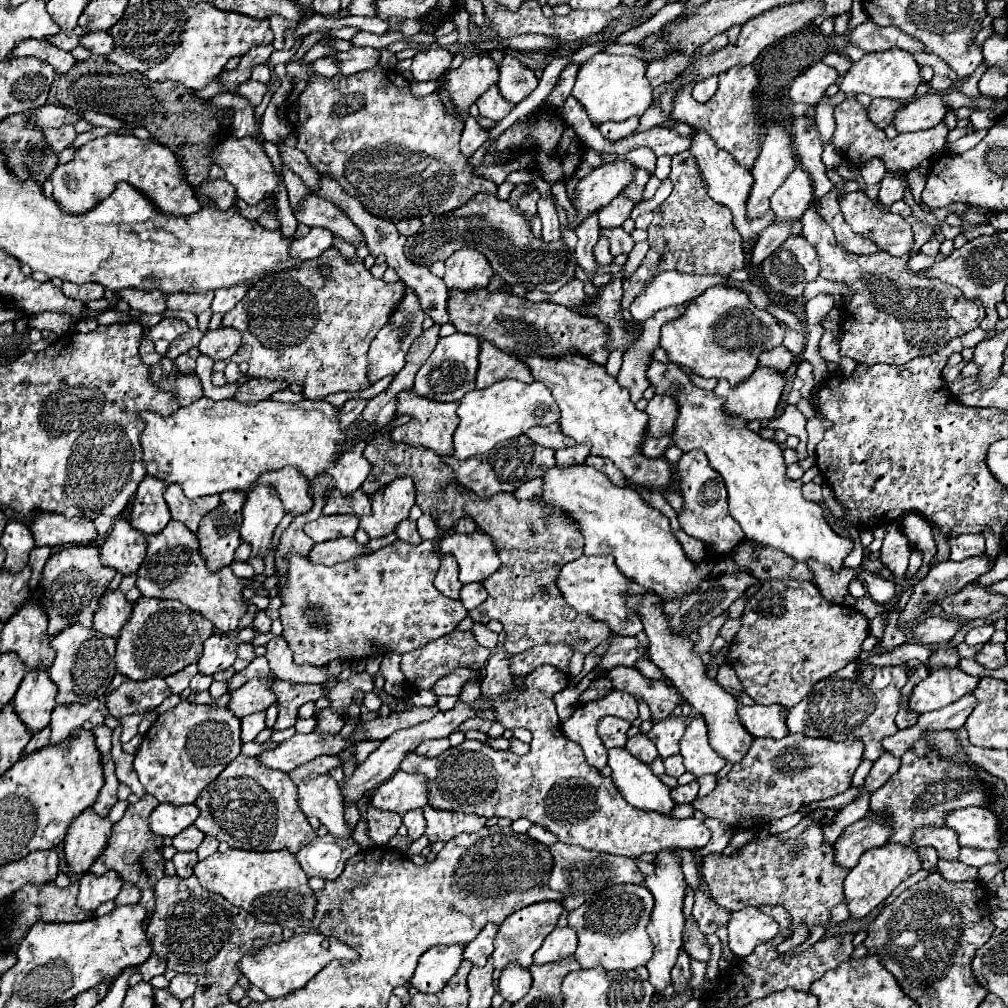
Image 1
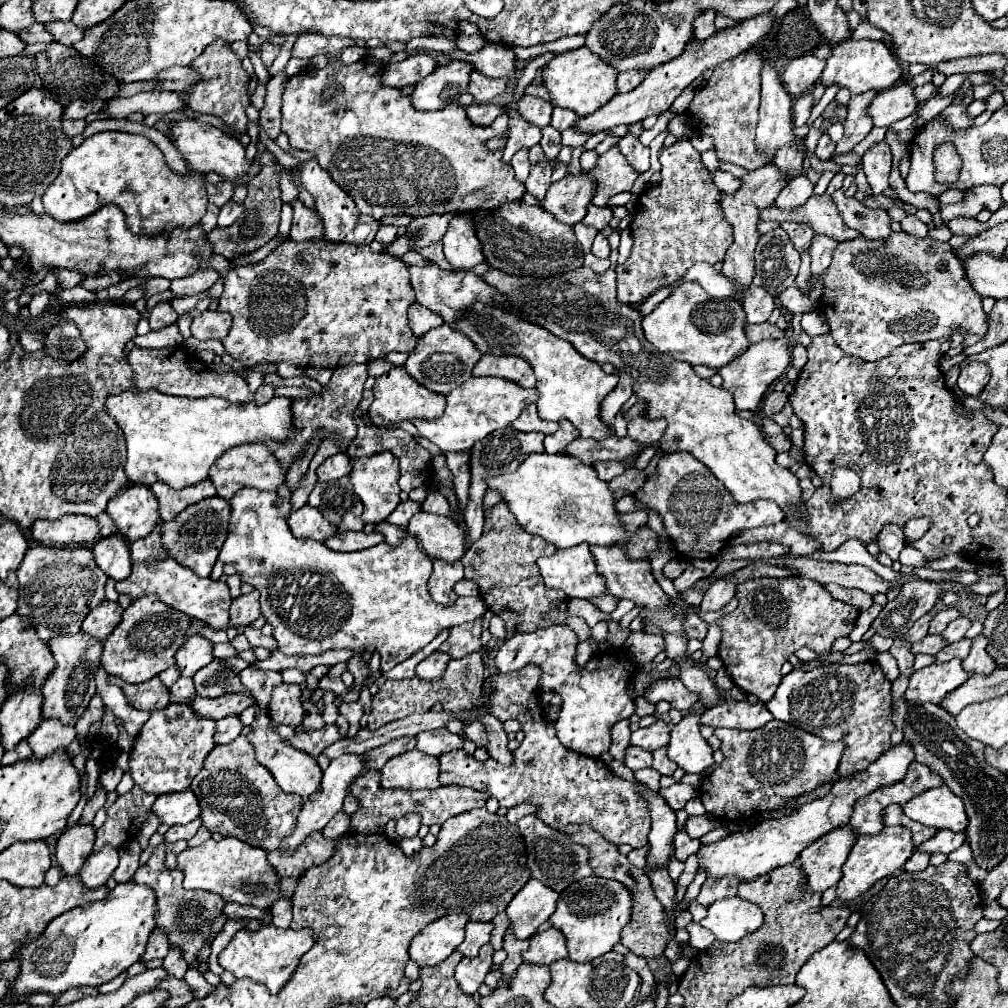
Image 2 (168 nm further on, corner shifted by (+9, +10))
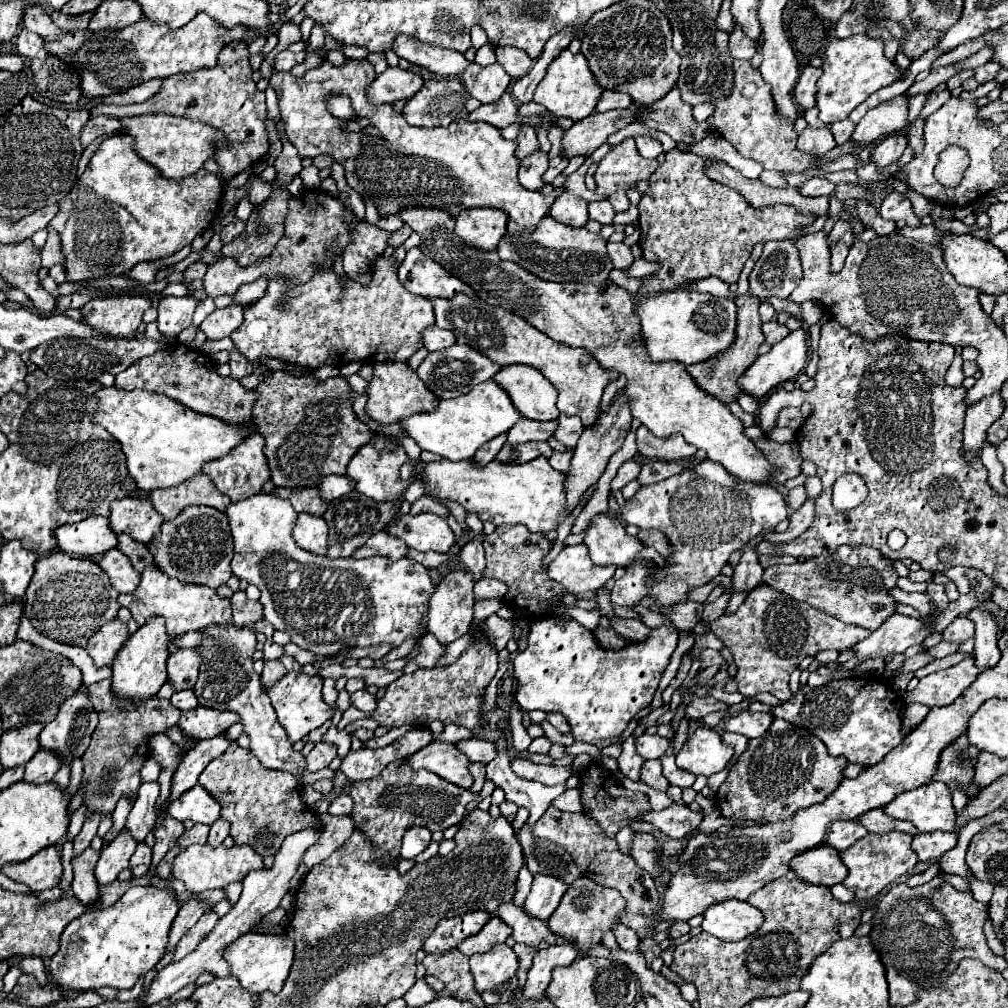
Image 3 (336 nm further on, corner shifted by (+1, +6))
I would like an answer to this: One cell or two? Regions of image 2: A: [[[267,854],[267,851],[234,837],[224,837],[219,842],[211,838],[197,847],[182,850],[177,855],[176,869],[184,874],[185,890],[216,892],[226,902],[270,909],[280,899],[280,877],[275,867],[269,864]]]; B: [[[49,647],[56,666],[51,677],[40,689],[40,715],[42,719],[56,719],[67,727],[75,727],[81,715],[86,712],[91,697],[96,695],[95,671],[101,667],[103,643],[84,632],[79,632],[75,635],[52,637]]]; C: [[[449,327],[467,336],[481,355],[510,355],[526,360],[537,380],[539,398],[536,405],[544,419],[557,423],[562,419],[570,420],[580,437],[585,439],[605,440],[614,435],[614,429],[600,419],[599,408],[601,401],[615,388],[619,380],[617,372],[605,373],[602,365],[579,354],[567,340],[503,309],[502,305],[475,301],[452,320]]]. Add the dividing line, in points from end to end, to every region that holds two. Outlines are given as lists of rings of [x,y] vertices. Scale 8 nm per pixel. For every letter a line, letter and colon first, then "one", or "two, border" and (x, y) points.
A: one
B: one
C: one

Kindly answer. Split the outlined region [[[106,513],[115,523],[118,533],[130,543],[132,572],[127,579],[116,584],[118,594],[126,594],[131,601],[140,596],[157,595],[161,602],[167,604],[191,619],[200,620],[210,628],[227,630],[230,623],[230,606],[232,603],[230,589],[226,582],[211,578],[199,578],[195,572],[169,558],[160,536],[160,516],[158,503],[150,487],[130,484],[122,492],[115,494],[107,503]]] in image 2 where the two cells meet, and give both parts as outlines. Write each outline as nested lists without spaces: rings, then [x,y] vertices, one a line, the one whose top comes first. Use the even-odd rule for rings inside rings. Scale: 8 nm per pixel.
[[[130,484],[107,503],[106,513],[129,543],[146,538],[161,523],[150,487]]]
[[[159,526],[155,527],[146,538],[130,543],[130,558],[132,572],[127,579],[116,584],[115,590],[118,594],[126,594],[131,601],[137,600],[140,596],[157,595],[157,598],[167,604],[168,608],[183,612],[183,615],[189,616],[190,620],[197,618],[214,629],[229,628],[232,598],[226,582],[214,581],[209,577],[199,578],[195,572],[169,558],[161,545]]]

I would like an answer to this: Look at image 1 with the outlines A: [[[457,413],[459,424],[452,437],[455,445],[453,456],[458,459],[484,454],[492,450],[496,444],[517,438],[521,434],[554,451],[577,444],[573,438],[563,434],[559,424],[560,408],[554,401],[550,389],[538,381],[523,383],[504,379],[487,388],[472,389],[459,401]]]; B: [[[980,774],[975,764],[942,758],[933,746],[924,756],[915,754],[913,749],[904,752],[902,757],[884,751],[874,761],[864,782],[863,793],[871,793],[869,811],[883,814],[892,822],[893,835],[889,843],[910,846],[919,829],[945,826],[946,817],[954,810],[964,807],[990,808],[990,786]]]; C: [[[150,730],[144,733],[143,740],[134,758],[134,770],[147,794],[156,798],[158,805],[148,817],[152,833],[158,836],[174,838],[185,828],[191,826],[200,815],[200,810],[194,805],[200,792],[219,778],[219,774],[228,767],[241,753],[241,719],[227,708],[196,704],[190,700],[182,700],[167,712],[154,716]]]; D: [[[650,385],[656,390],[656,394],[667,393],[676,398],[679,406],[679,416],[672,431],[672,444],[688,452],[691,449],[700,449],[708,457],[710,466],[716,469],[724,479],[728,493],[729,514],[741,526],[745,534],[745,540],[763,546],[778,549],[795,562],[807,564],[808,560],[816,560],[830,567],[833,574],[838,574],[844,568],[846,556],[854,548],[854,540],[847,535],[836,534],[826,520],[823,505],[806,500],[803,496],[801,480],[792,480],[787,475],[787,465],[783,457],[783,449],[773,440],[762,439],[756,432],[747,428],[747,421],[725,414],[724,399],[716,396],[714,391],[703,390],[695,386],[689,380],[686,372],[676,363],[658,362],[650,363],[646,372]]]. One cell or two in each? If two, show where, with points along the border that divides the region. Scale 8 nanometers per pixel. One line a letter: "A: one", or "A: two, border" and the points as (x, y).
A: two, border (558, 423), (535, 425), (527, 434)
B: two, border (901, 757), (899, 768), (880, 787), (871, 793)
C: two, border (158, 803), (161, 801), (178, 805), (193, 803)
D: one

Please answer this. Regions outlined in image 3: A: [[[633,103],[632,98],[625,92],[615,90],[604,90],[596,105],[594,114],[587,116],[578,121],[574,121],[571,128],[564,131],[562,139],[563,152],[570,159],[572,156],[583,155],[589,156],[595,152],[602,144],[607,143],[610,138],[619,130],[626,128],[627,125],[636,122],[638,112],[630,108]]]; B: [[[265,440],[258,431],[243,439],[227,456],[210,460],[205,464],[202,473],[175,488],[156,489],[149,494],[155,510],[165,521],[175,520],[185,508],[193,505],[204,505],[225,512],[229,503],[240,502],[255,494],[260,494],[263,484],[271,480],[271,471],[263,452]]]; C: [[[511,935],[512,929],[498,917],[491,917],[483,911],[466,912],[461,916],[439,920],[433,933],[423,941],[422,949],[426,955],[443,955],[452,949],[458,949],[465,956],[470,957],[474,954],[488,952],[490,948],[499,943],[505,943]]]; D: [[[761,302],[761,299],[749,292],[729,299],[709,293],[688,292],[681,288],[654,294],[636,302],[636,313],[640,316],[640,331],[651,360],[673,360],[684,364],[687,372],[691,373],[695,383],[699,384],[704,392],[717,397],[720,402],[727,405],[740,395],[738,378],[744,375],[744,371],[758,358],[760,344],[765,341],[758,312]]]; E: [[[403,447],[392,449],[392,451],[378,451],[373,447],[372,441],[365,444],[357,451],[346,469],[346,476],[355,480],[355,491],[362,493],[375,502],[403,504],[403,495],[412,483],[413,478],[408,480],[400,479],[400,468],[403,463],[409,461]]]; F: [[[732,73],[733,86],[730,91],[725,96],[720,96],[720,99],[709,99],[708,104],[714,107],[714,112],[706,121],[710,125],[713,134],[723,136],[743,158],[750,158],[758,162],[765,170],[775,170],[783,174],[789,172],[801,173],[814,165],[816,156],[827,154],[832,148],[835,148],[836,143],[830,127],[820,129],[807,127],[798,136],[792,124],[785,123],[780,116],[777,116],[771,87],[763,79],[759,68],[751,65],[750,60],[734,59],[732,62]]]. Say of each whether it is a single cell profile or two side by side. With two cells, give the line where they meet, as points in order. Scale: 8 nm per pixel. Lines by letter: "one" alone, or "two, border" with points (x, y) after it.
A: two, border (629, 107), (617, 107), (614, 110), (602, 112), (596, 111)
B: two, border (202, 473), (217, 488), (231, 502)
C: two, border (492, 917), (477, 933), (467, 937), (458, 948)
D: two, border (734, 299), (736, 326), (731, 345), (709, 359), (686, 367)
E: one
F: two, border (798, 136), (795, 146), (800, 151), (815, 156)

